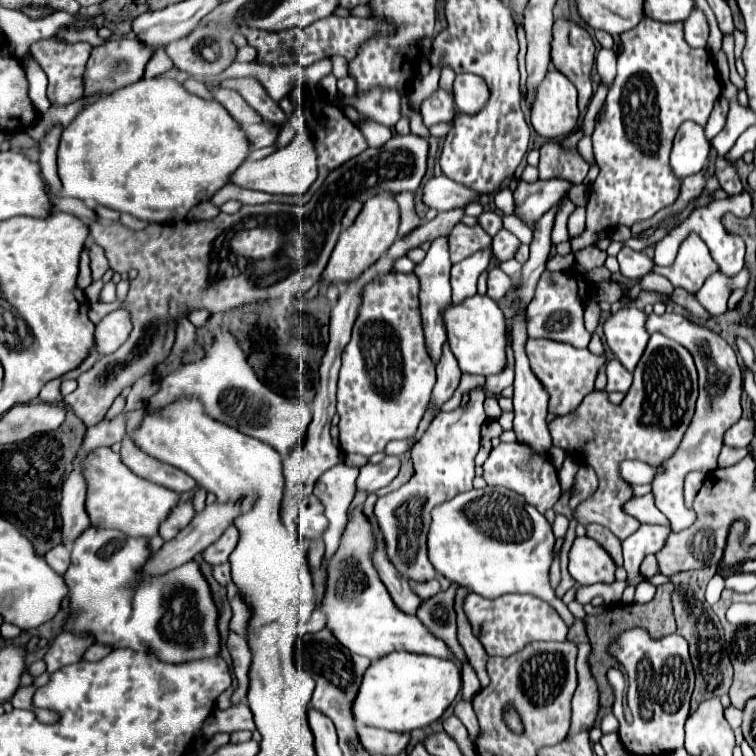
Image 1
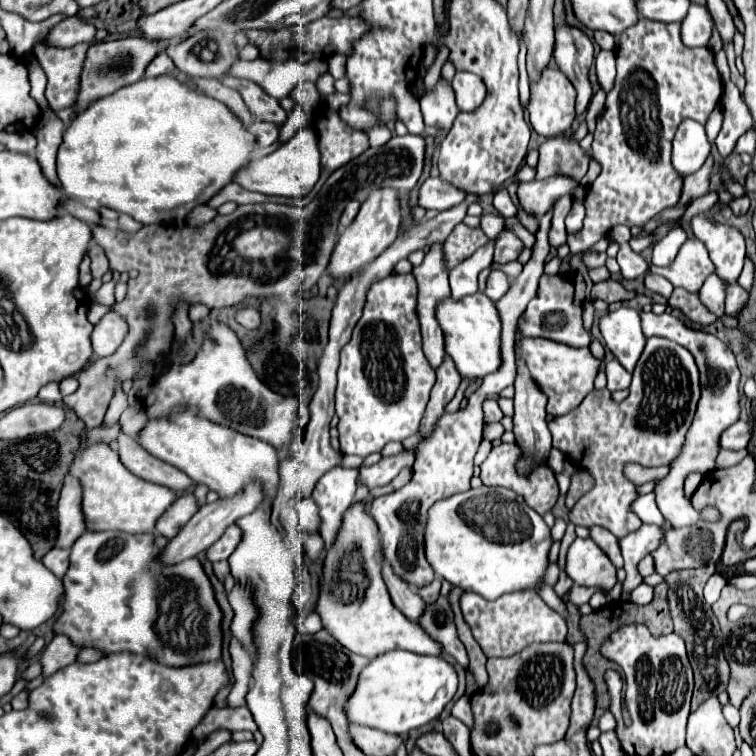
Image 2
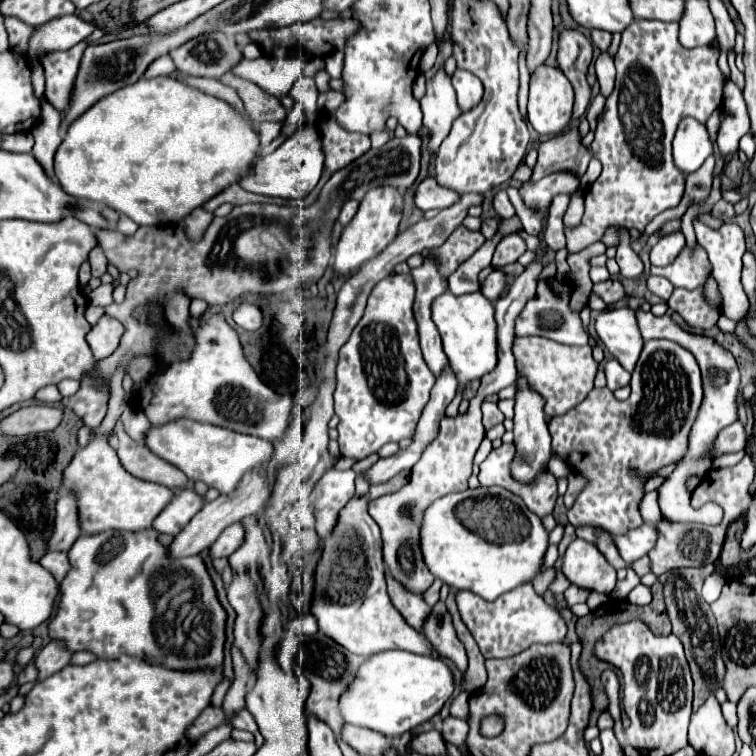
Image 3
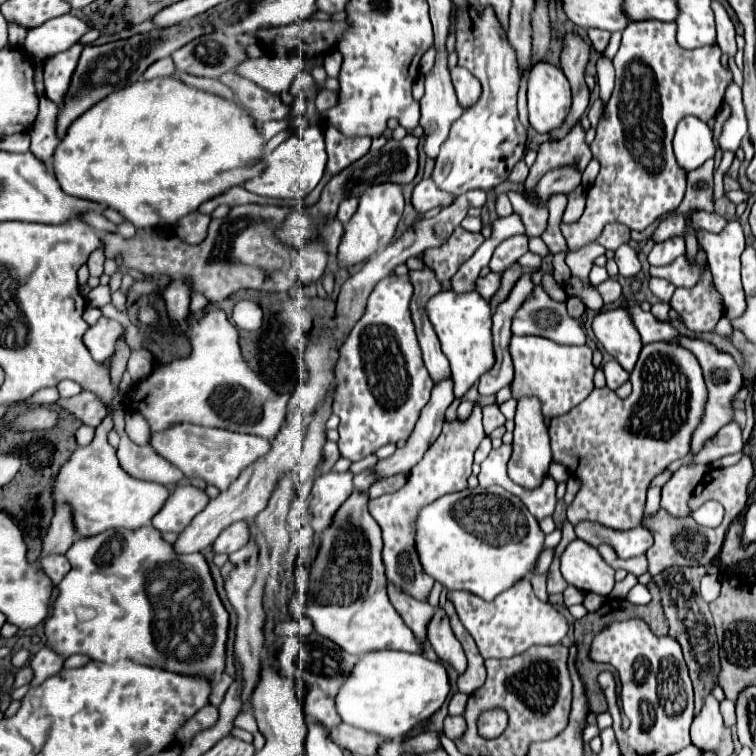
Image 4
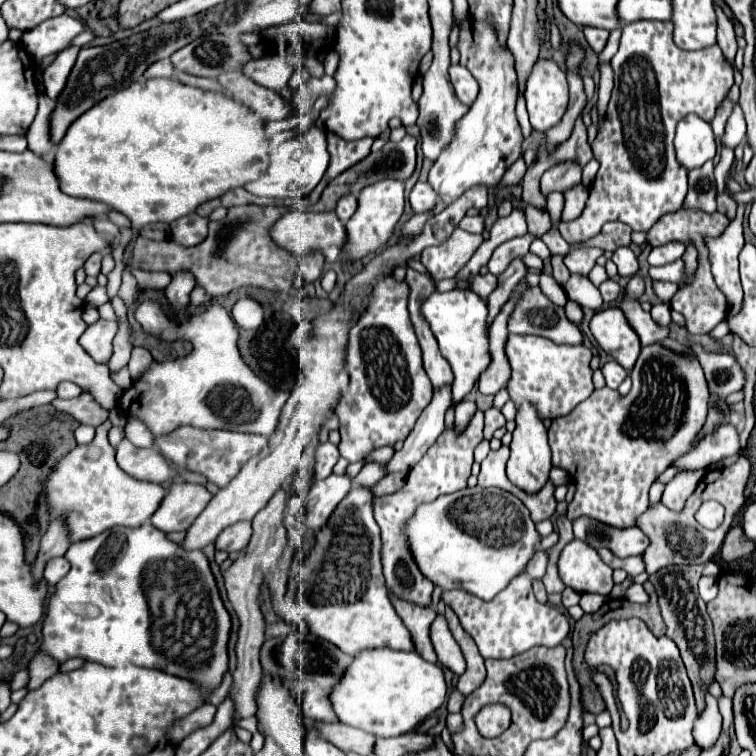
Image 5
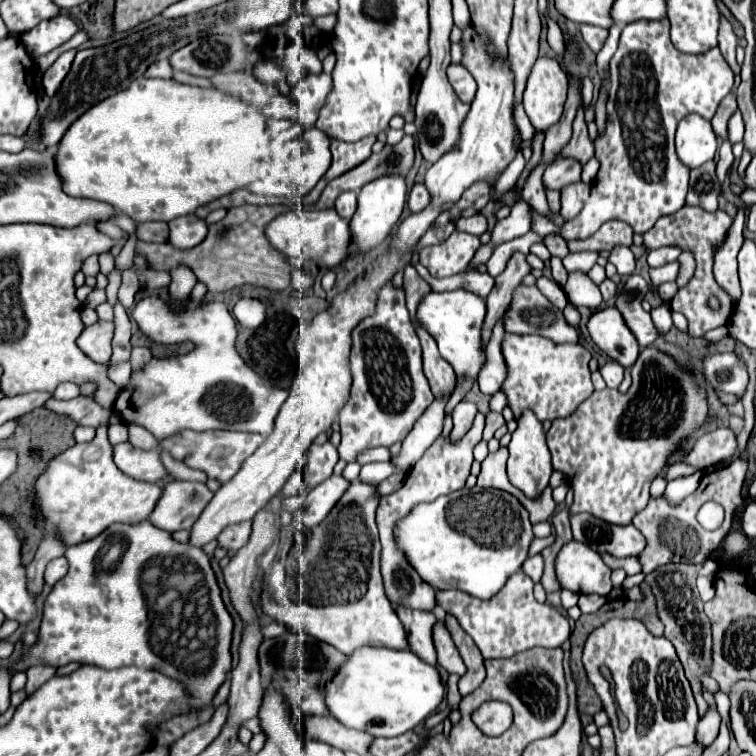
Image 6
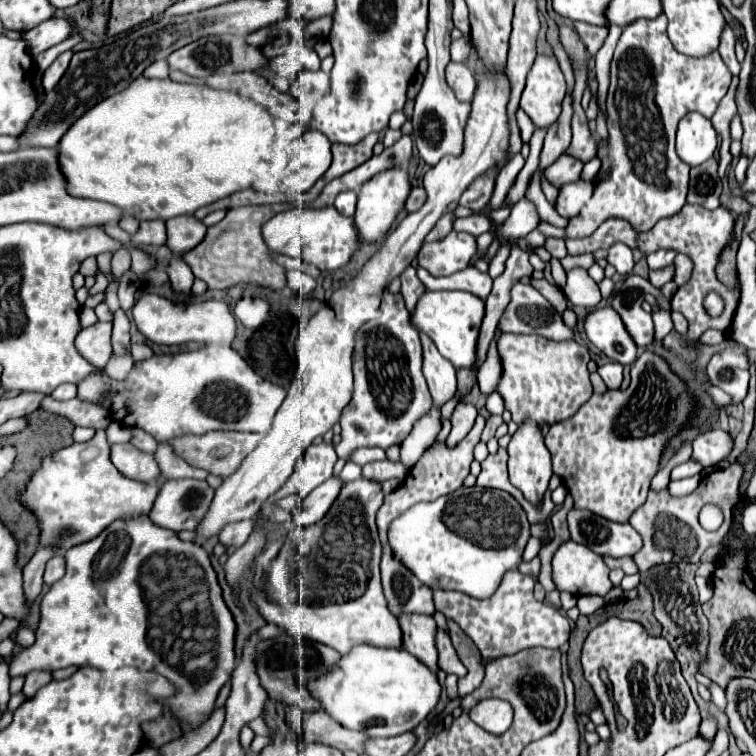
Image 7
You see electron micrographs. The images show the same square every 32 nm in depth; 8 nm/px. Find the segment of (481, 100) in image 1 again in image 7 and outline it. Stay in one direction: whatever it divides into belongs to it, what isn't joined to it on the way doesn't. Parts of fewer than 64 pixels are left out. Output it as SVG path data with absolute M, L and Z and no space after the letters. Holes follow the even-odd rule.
M450 62L446 68L446 82L450 84L450 88L454 90L458 100L472 102L474 92L476 92L476 80L466 64Z

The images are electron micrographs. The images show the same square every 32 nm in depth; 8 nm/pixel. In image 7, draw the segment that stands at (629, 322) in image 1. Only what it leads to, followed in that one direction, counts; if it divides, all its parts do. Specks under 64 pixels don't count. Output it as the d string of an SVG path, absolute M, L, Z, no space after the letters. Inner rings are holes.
M612 306L592 310L584 320L588 340L610 360L632 364L638 356L638 346L624 328L620 314Z

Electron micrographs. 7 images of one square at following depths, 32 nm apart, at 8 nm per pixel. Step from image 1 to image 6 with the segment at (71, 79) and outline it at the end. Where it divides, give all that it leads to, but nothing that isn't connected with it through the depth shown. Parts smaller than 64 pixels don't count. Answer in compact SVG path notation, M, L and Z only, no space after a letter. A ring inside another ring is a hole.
M76 48L62 52L62 54L58 56L58 60L44 72L42 84L44 84L44 92L46 92L48 96L54 96L54 94L58 92L58 88L62 86L64 76L68 74L68 70L70 70L70 66L72 66L72 62L74 62L76 52L78 52Z

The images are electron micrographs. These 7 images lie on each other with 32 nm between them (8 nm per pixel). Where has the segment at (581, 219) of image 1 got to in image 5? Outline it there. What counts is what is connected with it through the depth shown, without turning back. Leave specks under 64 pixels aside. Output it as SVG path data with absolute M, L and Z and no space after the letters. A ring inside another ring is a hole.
M578 184L576 188L570 188L568 192L564 192L564 196L566 196L566 206L564 206L564 212L562 212L562 220L572 222L584 210L584 204L586 204L586 198L588 198L588 188Z

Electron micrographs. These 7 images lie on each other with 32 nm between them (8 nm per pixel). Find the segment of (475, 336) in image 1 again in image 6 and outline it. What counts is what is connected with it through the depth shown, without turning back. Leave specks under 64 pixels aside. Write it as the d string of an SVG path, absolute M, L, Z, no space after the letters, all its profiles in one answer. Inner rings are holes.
M468 290L430 292L418 306L418 320L434 336L442 358L448 360L456 372L456 388L448 400L446 414L452 412L454 406L470 392L472 384L476 382L480 370L486 364L486 346L482 340L484 318L486 318L486 300Z

